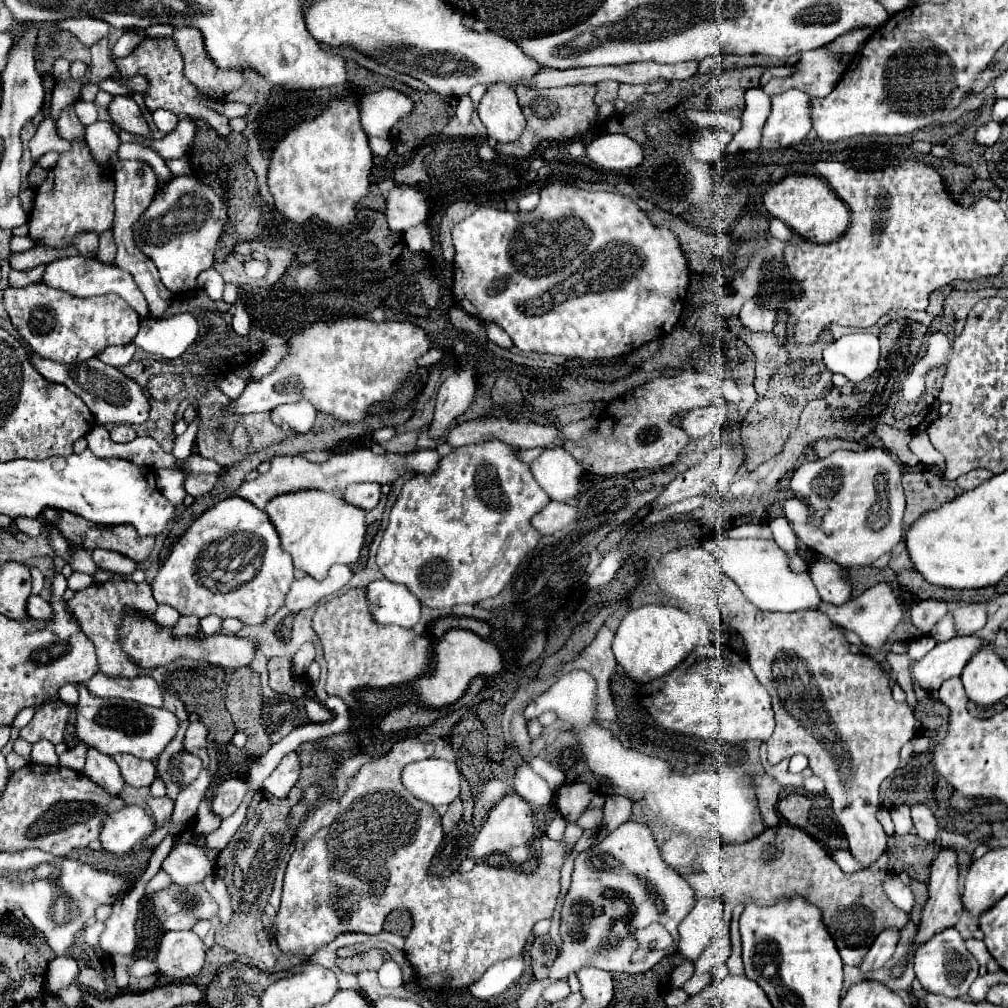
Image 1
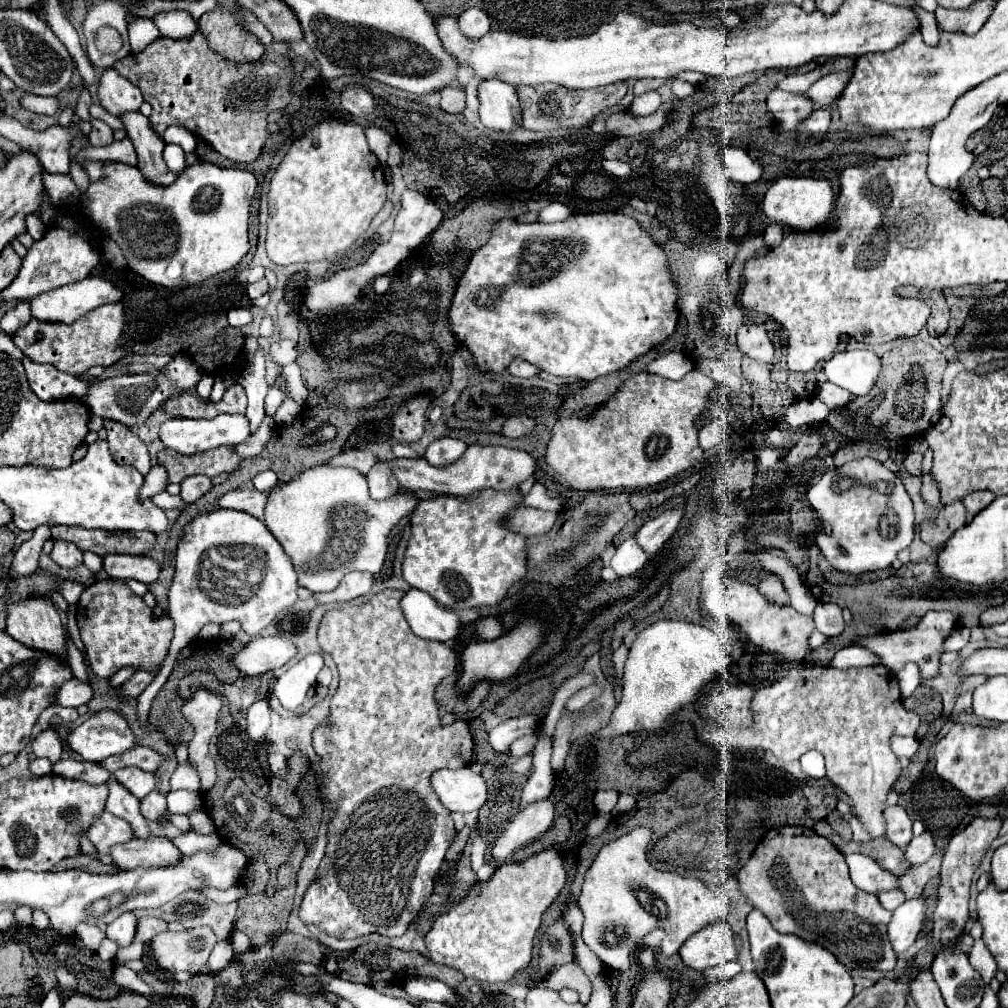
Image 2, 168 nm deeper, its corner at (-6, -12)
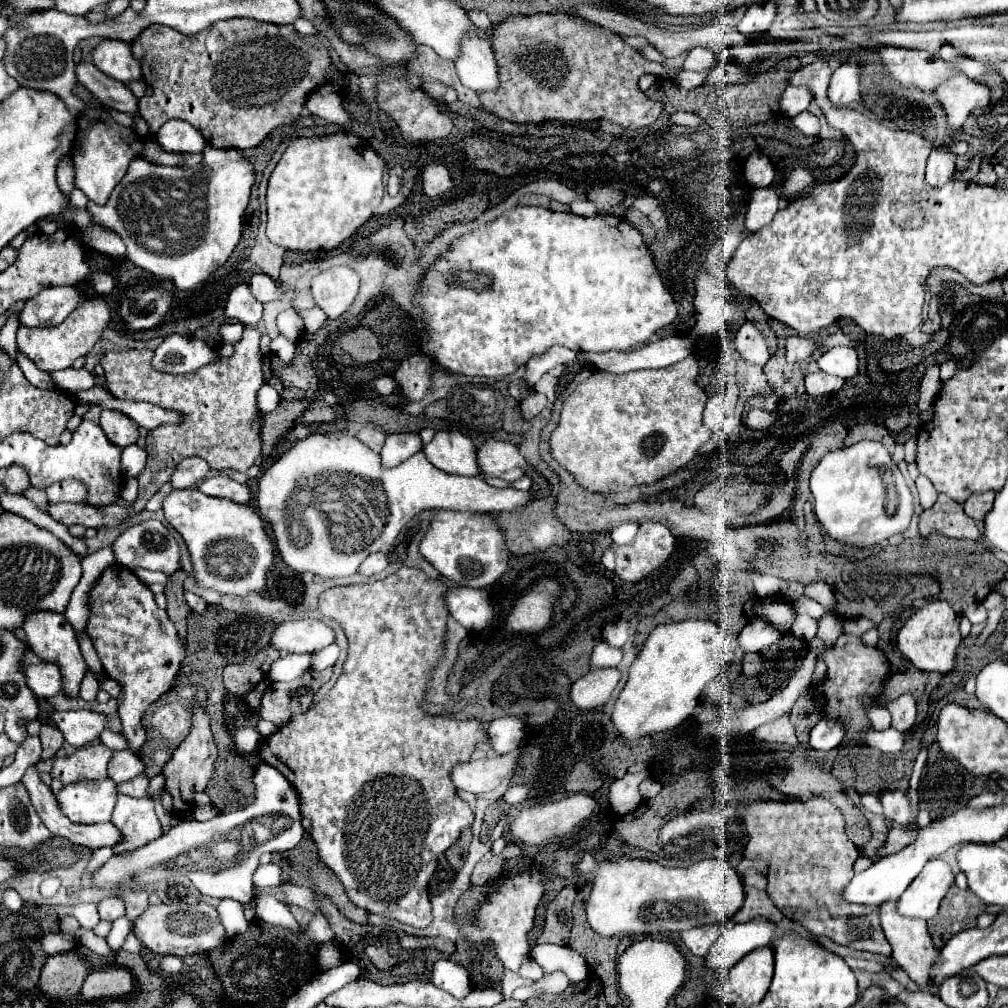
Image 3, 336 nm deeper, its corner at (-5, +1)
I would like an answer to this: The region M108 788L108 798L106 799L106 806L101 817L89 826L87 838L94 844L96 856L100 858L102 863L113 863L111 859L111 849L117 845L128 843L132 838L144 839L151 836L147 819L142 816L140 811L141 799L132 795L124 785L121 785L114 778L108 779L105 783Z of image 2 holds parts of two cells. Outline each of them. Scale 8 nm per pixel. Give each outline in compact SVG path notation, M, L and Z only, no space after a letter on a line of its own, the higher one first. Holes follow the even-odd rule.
M114 778L108 779L105 784L108 788L105 811L128 821L135 833L135 838L144 839L151 836L147 819L142 816L140 811L141 799L132 795L124 785L118 783Z
M105 811L101 813L101 817L89 826L87 838L94 844L96 856L100 858L102 863L113 863L111 859L111 849L117 845L128 843L135 838L132 826L128 821L115 817L112 813Z

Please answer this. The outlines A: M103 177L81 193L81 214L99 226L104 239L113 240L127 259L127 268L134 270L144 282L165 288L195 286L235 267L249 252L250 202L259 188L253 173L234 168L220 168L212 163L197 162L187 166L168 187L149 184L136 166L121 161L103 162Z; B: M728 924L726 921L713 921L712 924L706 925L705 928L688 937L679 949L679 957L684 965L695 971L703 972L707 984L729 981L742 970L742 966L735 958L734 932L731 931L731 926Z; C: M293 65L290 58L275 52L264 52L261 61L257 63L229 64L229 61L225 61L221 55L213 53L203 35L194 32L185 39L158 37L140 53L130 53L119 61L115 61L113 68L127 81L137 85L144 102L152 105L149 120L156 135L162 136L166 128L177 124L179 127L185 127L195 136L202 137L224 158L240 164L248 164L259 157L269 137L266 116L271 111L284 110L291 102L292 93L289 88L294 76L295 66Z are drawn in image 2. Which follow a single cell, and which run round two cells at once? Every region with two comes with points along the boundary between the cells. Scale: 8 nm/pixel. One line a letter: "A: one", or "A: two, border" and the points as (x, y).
A: one
B: two, border (735, 959), (715, 964), (706, 968), (703, 972)
C: one

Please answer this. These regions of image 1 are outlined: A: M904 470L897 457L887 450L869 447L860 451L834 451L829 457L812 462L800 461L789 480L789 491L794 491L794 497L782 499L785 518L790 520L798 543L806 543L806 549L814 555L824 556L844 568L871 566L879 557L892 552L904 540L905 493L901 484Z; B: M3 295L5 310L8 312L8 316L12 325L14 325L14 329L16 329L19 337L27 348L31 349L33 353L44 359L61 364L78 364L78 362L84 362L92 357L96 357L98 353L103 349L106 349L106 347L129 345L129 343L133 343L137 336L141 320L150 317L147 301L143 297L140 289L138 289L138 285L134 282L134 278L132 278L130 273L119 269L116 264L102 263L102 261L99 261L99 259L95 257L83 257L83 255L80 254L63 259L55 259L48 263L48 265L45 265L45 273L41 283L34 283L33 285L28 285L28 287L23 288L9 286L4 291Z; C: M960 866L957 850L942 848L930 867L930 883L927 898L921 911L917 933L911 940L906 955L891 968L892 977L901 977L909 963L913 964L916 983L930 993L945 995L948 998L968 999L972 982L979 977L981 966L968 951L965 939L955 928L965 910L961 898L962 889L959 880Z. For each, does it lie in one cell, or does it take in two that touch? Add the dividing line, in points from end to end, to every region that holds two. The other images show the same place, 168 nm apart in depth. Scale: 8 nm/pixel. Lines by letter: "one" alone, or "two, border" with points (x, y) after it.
A: one
B: two, border (40, 283), (82, 298), (106, 293), (117, 294), (127, 302), (141, 319)
C: two, border (954, 927), (950, 926), (941, 930), (920, 944), (913, 952), (912, 962)

